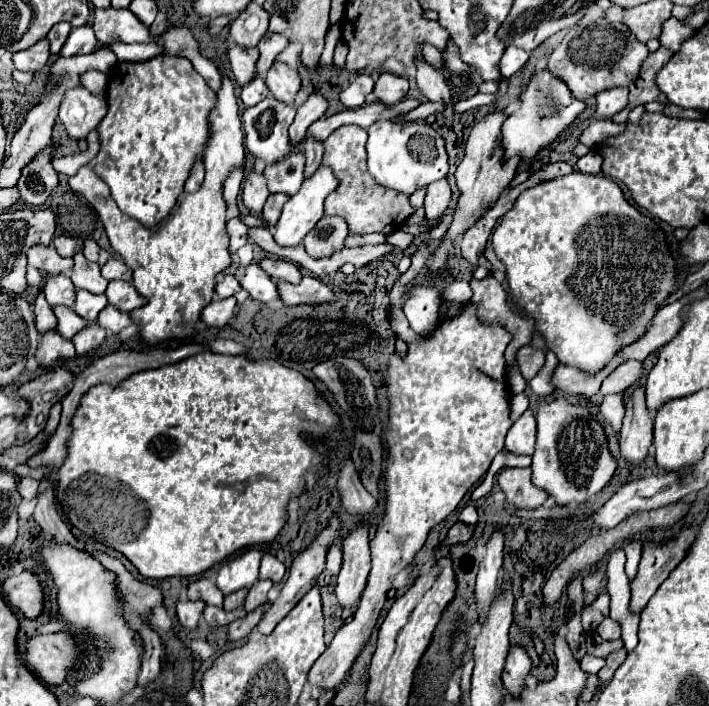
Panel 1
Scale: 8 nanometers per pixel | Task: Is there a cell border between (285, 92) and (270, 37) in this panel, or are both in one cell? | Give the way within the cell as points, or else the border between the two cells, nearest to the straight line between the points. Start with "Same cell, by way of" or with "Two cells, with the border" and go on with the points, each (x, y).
Two cells, with the border (265, 79), (268, 70), (272, 67), (272, 64), (274, 64), (274, 62), (277, 60)

